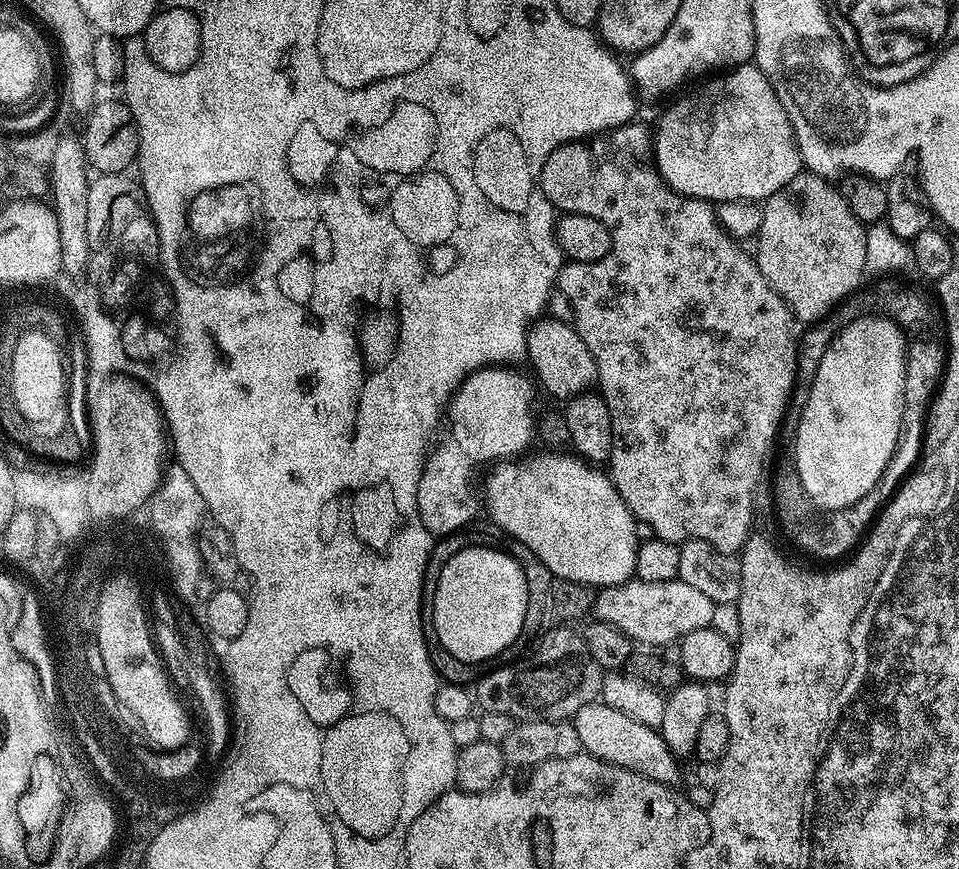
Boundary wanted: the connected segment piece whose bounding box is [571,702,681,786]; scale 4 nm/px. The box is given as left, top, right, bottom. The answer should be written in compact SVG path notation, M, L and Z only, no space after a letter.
M603 702L582 706L582 710L576 712L571 722L574 730L578 730L583 751L600 760L596 762L601 765L630 770L659 784L679 785L681 761L672 753L659 730L642 726L642 722L626 718L626 714L614 710L614 706L606 706Z

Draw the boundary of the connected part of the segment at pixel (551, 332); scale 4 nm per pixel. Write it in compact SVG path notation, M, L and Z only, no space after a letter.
M541 318L529 327L527 363L532 363L536 370L535 375L540 375L539 383L549 388L561 402L567 402L581 394L587 393L588 388L597 383L596 363L594 354L590 354L590 346L582 342L575 327L566 321L553 318Z

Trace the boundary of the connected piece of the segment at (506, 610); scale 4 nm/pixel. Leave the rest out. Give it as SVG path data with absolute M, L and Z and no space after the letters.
M484 544L458 550L442 567L434 591L433 616L430 627L438 634L440 647L450 650L454 658L467 664L484 664L500 656L524 632L524 619L528 616L528 587L520 563L505 550L488 548Z

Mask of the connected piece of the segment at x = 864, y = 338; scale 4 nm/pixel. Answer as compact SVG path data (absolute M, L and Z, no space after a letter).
M883 314L883 316L857 315L856 319L841 327L836 337L830 342L826 354L822 354L822 362L818 362L818 370L814 374L814 382L806 392L808 401L805 402L804 409L800 412L800 421L796 424L796 452L794 451L796 473L802 482L804 492L808 496L809 501L817 509L819 509L818 507L825 508L825 513L828 514L840 512L844 508L858 503L866 494L870 494L870 490L874 490L874 486L882 478L882 474L894 454L894 446L898 442L900 419L902 418L902 410L904 409L904 383L908 381L907 370L909 361L910 353L908 351L908 340L906 339L905 329L900 327L888 314Z

